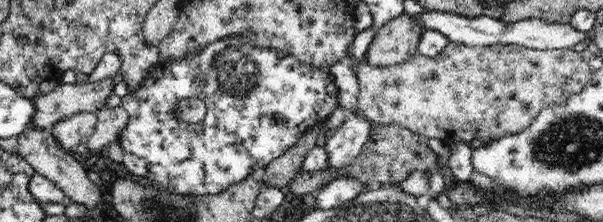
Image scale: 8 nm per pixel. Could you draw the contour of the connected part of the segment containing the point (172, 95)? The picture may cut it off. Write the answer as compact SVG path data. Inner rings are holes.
M228 37L228 41L216 41L216 45L206 45L200 51L187 53L181 60L164 60L156 67L153 67L142 81L140 87L134 91L129 91L127 95L121 97L121 105L129 114L129 120L126 127L119 133L119 143L124 151L123 162L129 173L140 175L150 179L158 188L178 195L185 196L215 196L224 189L228 189L232 184L244 181L252 169L267 166L273 159L280 157L285 151L288 151L305 132L316 125L324 125L326 119L332 115L332 111L339 105L338 86L334 83L331 72L324 71L324 68L312 68L312 66L300 62L294 56L284 56L276 53L275 49L256 49L243 51L243 46L253 46L250 37ZM198 98L201 99L207 107L206 117L200 120L200 123L186 123L179 121L173 113L175 105L181 99Z

